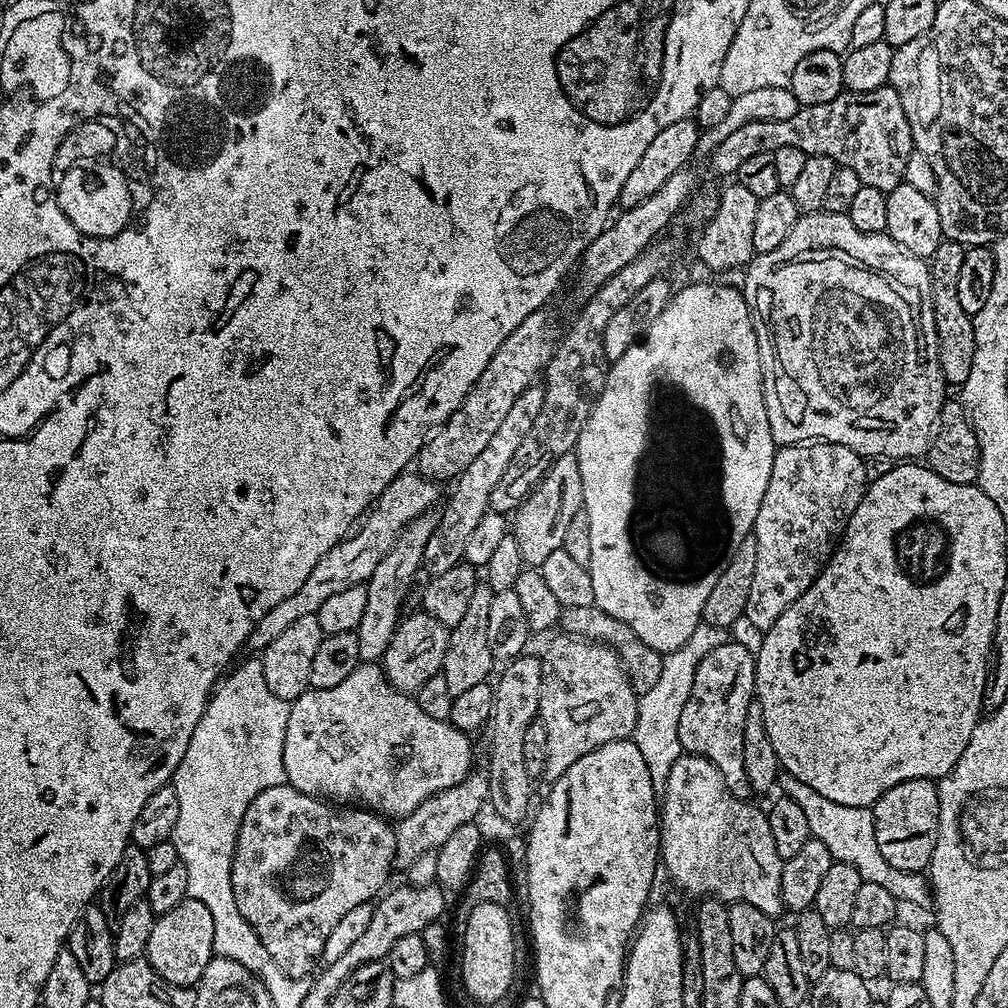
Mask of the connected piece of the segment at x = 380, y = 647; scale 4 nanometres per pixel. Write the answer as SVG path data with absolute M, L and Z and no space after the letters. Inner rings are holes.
M432 514L414 518L402 530L386 558L378 562L374 574L370 574L366 590L366 611L362 614L362 622L358 629L361 661L379 661L386 646L390 646L390 638L402 619L402 602L406 598L406 590L410 590L410 586L418 578L424 562L426 542L430 542L430 534L434 534L436 522L437 517Z

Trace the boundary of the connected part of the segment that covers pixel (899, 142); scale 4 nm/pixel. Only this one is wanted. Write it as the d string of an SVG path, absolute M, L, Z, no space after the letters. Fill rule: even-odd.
M885 86L865 92L842 91L834 102L800 107L798 114L781 120L746 122L710 153L712 168L724 178L735 177L738 166L754 154L772 154L782 146L795 146L807 156L825 156L841 168L854 170L861 184L890 193L904 183L906 158L914 151L912 131L902 110L898 90Z

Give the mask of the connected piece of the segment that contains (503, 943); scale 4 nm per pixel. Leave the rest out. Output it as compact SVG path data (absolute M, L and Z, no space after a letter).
M478 902L466 918L466 930L462 937L464 945L460 948L460 980L464 983L464 992L480 1004L496 1004L512 988L516 980L516 932L512 929L512 916L503 904Z

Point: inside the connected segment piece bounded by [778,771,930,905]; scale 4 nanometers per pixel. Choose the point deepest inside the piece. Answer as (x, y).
(847, 831)

